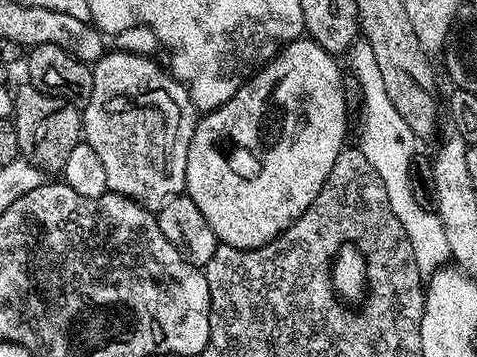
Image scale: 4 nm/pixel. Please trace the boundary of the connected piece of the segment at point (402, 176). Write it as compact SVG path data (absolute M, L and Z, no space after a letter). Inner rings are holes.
M364 39L355 40L352 46L354 65L352 72L360 79L360 87L364 87L364 111L362 112L362 131L360 148L364 159L372 163L374 173L382 181L384 191L388 191L388 203L392 207L392 215L400 219L400 227L404 227L404 235L408 235L408 243L412 243L412 251L416 255L416 267L424 275L435 269L443 268L451 260L448 239L444 235L444 223L440 223L434 209L425 209L416 203L416 195L412 195L410 186L410 163L416 156L414 144L416 138L412 127L404 123L404 115L396 111L396 103L388 99L388 91L384 87L384 78L380 75L380 66L376 64L376 55L372 55L372 47Z

